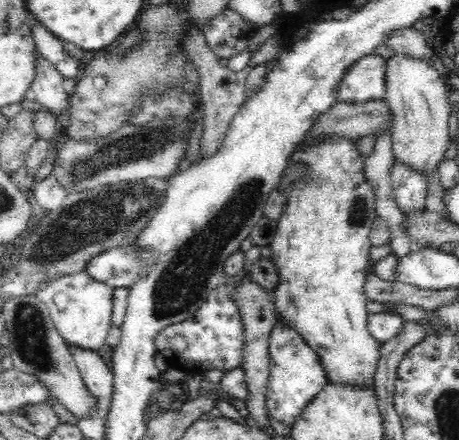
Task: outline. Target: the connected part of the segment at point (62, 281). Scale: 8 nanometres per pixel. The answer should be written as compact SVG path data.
M83 270L41 281L34 295L48 308L57 332L68 347L98 352L105 346L112 327L112 289L106 284L92 280Z

